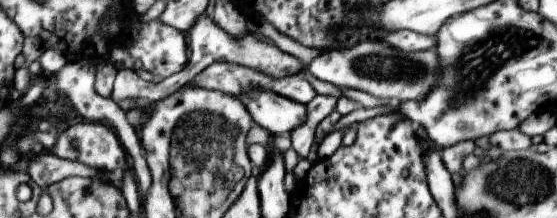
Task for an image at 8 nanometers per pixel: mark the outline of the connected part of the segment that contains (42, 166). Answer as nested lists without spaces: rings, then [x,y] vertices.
[[[44,150],[27,163],[26,172],[29,175],[29,179],[34,181],[37,187],[42,190],[48,185],[68,177],[93,178],[101,175],[97,169],[85,167],[85,165],[81,165],[77,161],[57,159],[57,157],[53,157],[53,155]]]

